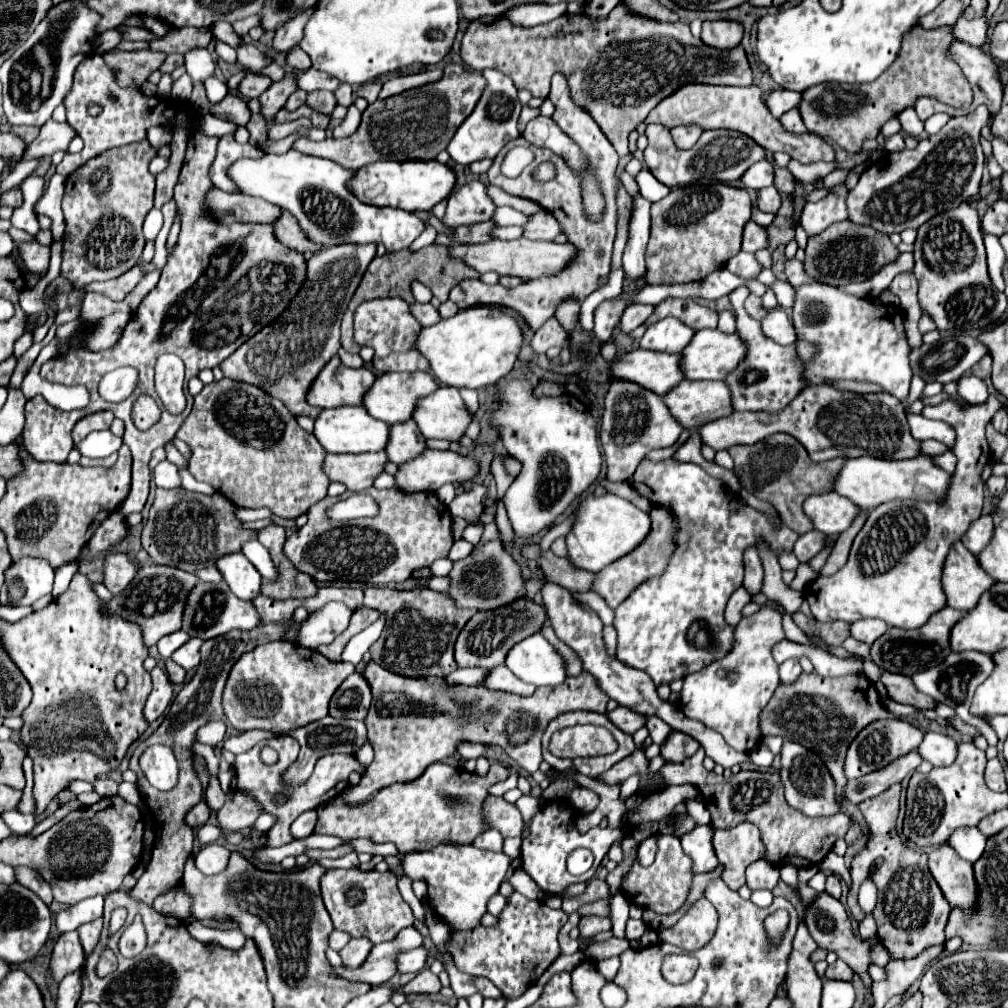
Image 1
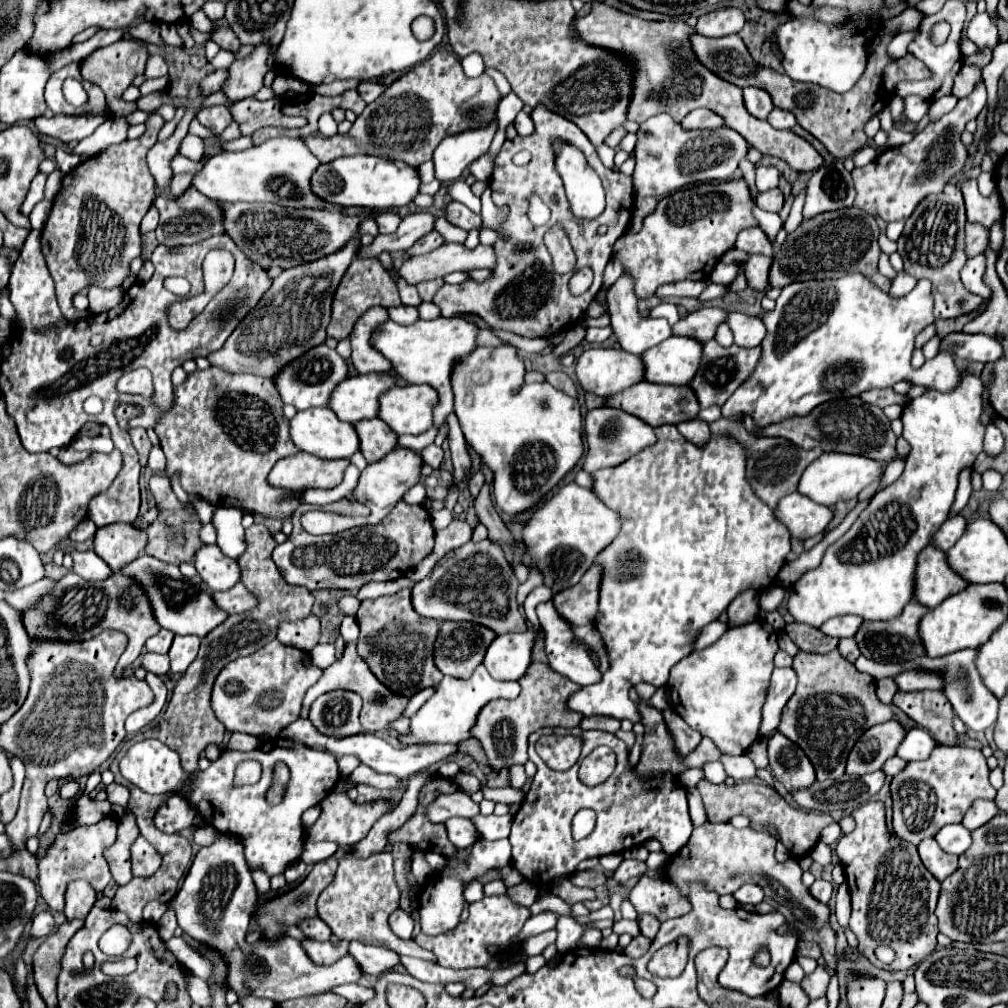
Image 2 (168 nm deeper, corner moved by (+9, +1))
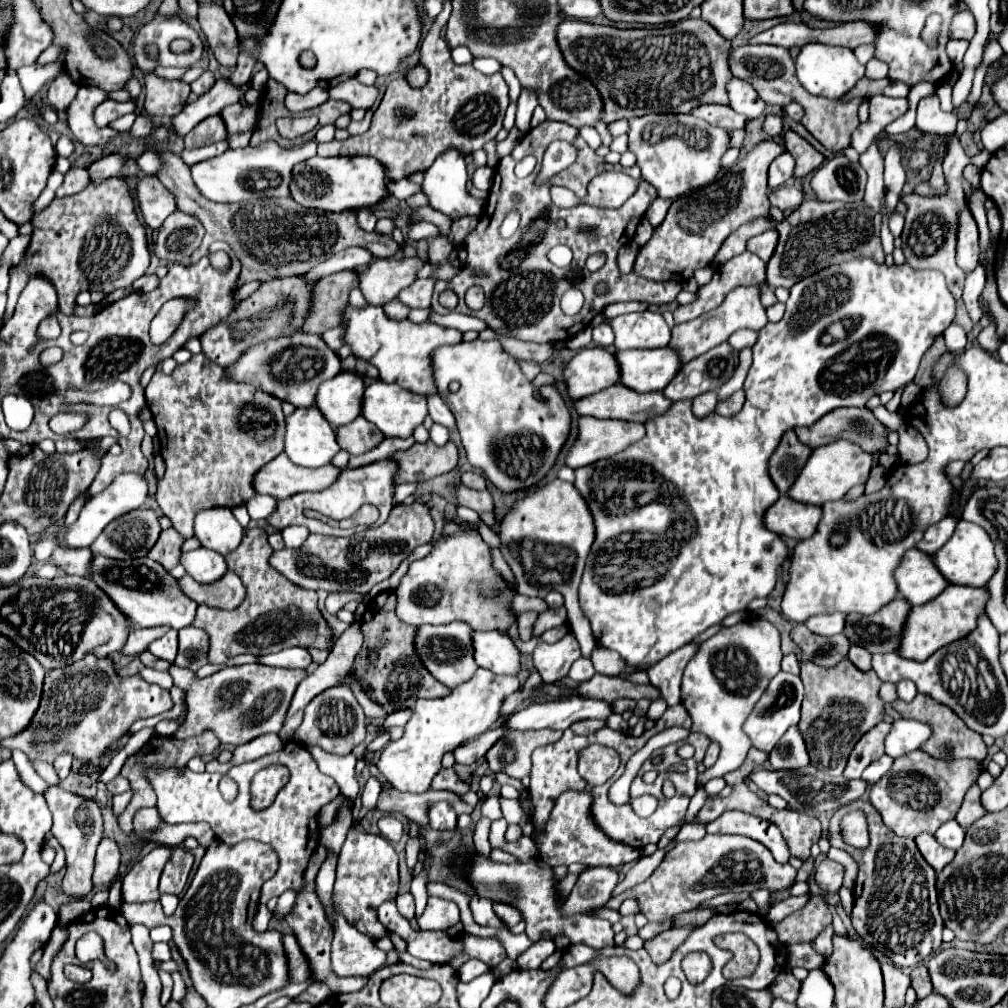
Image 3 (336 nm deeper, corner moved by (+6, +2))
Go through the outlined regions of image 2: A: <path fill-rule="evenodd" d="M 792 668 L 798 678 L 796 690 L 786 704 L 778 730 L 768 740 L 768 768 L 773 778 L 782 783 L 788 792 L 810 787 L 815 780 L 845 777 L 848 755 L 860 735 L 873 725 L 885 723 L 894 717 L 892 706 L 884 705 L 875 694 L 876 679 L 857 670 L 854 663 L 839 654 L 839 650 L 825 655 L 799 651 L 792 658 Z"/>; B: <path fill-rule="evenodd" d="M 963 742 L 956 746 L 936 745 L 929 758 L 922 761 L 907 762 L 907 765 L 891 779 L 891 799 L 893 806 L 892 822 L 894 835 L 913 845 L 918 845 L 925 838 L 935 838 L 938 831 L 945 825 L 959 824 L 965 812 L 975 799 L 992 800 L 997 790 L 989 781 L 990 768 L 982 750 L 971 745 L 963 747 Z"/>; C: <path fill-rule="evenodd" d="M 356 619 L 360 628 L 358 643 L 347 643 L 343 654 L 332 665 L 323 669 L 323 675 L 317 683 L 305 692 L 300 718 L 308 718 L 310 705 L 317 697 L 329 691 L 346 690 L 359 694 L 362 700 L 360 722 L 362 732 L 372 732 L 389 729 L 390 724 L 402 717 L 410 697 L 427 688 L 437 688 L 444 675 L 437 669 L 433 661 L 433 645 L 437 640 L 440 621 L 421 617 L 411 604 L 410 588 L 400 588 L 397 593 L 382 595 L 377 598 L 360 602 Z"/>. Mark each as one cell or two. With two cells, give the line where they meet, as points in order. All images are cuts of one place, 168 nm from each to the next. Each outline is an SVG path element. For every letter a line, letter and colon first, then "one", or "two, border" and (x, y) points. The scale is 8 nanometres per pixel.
A: two, border (777, 730), (801, 749), (814, 768), (816, 779)
B: one
C: two, border (357, 643), (357, 653), (364, 660), (372, 674), (393, 692), (408, 698)

